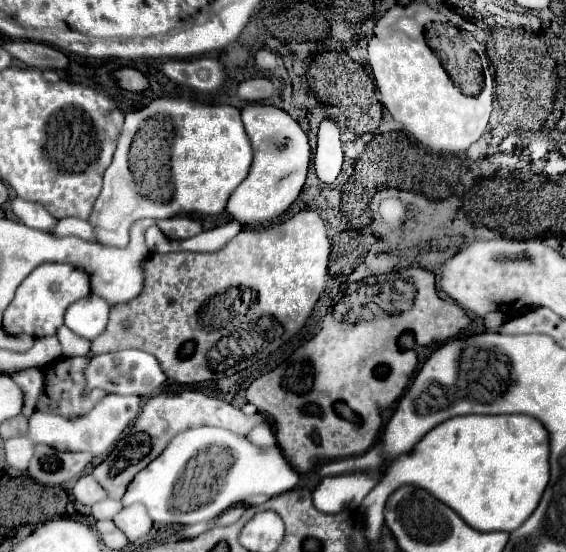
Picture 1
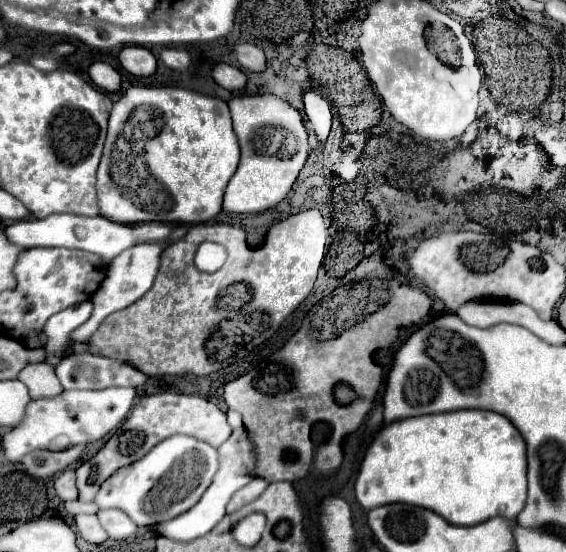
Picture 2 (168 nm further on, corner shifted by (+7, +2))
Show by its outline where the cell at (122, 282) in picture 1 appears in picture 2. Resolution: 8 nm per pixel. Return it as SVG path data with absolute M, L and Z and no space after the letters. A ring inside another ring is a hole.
M177 225L171 231L171 237L167 237L163 241L163 245L159 243L145 243L145 245L135 245L129 247L127 251L123 251L121 255L117 255L111 263L109 263L109 275L105 277L105 281L101 283L101 289L93 295L93 313L89 319L105 319L107 315L129 307L131 303L135 303L137 299L141 299L153 285L153 279L157 275L159 269L159 261L161 261L161 253L165 249L165 243L169 241L177 241L181 237L185 237L187 227L185 225Z

